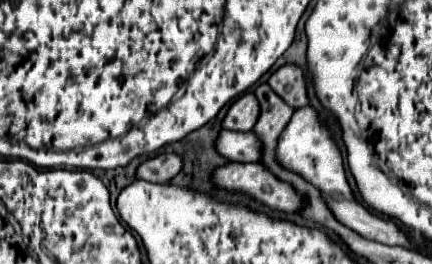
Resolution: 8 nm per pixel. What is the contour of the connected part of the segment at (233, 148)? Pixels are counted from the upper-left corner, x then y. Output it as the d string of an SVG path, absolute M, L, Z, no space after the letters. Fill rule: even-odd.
M225 129L219 133L215 141L215 149L227 161L239 161L239 163L259 161L259 151L261 151L255 133L251 131L239 133L239 131L225 131Z

